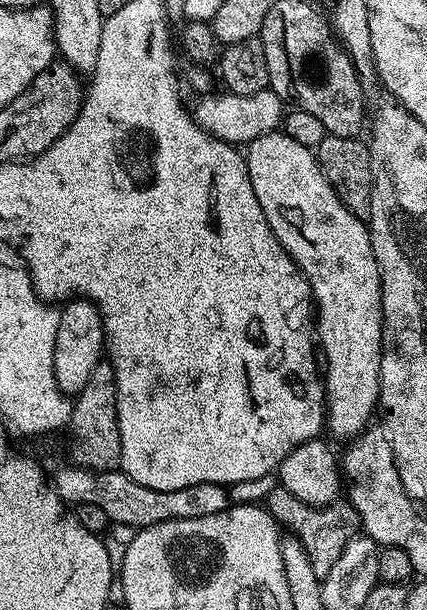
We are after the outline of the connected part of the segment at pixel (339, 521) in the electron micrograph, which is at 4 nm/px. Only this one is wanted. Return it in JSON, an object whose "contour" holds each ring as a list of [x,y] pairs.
{"contour":[[[275,484],[268,492],[265,508],[275,517],[280,527],[286,528],[301,542],[320,580],[324,579],[333,567],[337,556],[341,556],[345,544],[349,544],[349,540],[356,537],[361,530],[359,514],[351,507],[350,501],[336,500],[329,506],[307,506],[281,484]]]}

